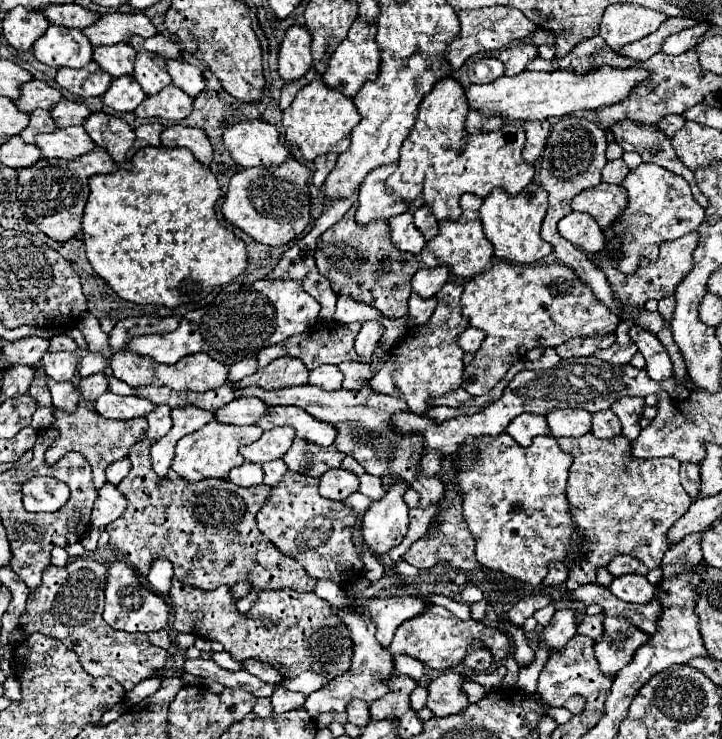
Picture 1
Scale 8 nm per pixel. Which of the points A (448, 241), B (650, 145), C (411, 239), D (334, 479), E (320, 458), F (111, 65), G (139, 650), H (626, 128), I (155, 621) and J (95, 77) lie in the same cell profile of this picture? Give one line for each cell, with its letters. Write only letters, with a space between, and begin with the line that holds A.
A
B H
C
D
E
F
G
I
J

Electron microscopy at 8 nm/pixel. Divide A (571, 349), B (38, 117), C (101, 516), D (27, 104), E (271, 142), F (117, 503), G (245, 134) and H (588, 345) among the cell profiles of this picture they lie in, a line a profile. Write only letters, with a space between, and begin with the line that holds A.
A H
B
C F
D
E G

